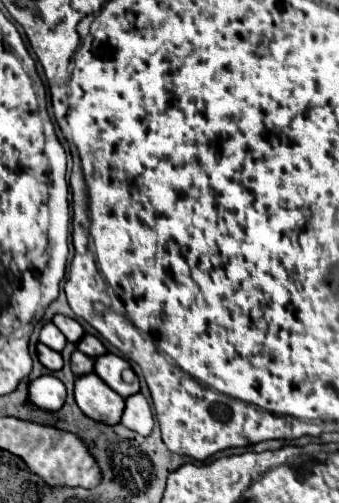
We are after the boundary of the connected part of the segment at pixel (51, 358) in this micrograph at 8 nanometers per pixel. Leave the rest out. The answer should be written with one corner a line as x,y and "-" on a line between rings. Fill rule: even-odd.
37,344
37,354
39,354
41,364
43,364
45,368
49,368
51,372
63,368
63,358
61,358
61,354
55,352
55,350
51,350
51,348
47,348
45,344

